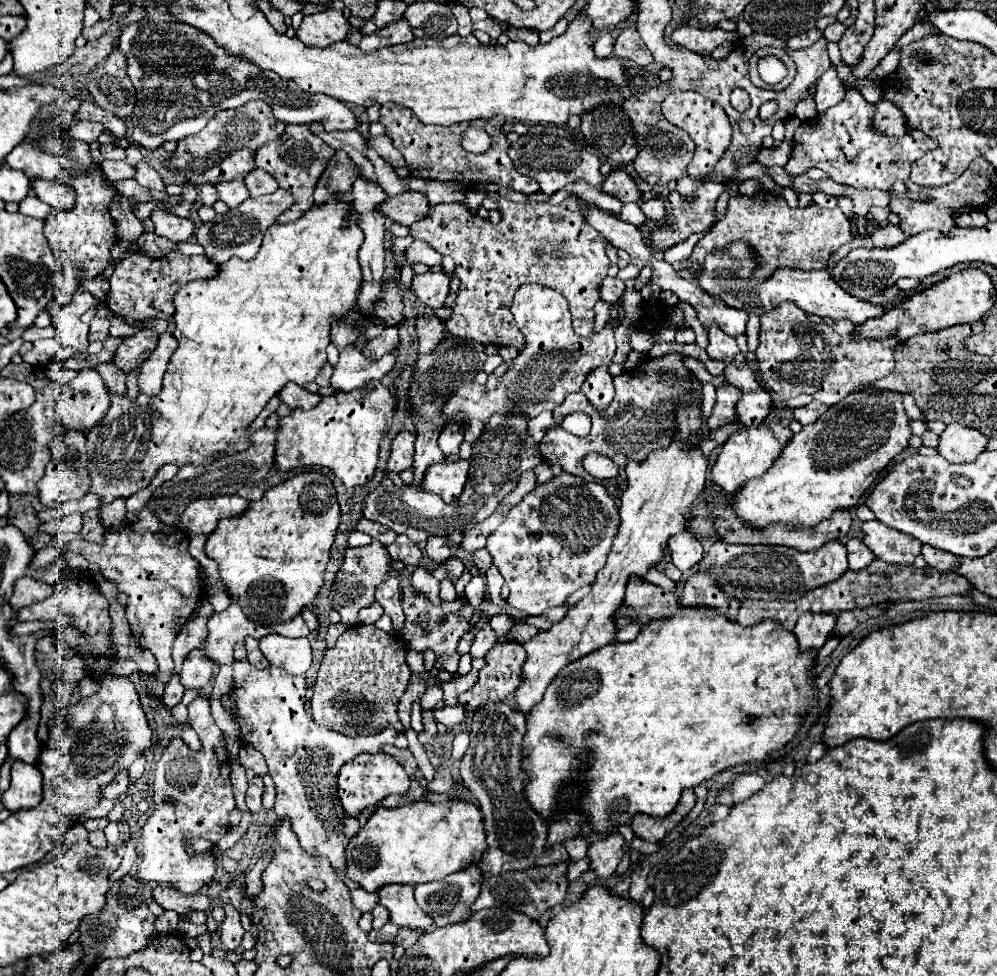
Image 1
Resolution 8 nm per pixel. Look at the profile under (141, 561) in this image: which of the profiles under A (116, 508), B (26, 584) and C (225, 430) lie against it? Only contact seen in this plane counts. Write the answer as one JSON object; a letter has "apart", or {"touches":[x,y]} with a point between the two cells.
{"A":{"touches":[117,530]},"B":"apart","C":{"touches":[153,478]}}

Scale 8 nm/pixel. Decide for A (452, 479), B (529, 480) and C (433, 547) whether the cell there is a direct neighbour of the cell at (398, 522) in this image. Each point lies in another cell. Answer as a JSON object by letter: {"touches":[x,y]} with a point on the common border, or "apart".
{"A":{"touches":[459,494]},"B":{"touches":[519,478]},"C":{"touches":[435,535]}}

